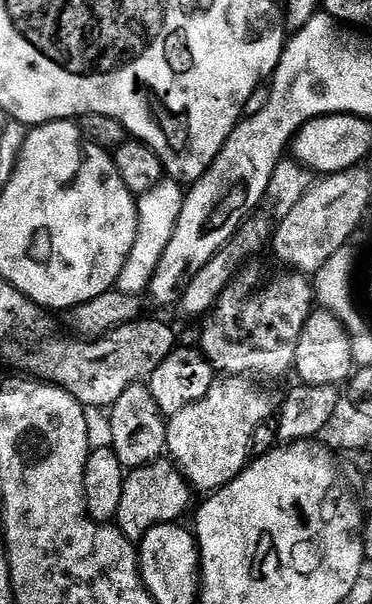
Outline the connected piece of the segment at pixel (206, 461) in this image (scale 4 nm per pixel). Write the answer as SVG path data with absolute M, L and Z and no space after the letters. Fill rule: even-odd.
M238 377L227 379L230 380L226 383L226 391L234 395L234 399L226 400L221 390L215 389L206 396L204 406L202 403L188 405L188 409L180 409L180 413L169 416L166 424L169 454L174 454L173 462L195 492L216 492L250 466L250 451L255 450L254 432L269 420L266 418L274 411L268 392L250 383L241 383ZM226 410L234 412L226 416Z

